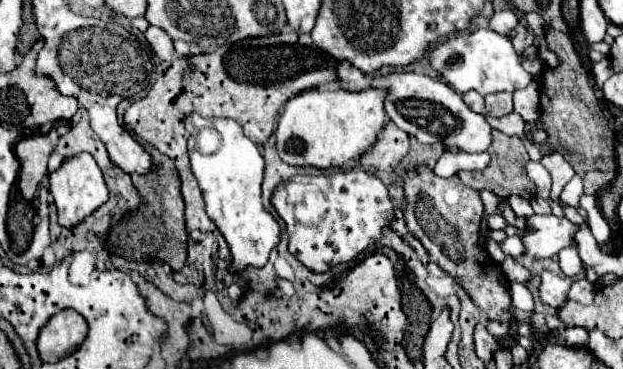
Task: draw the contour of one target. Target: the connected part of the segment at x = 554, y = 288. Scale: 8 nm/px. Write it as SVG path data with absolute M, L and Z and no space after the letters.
M543 272L541 276L541 300L547 302L553 308L561 308L567 300L567 292L575 280L583 278L583 274L577 274L573 278L559 278L551 272Z

